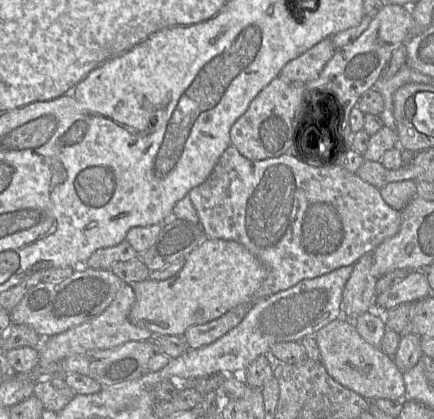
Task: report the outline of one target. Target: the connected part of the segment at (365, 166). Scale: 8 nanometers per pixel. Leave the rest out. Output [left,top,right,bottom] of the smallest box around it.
[357,161,416,189]

